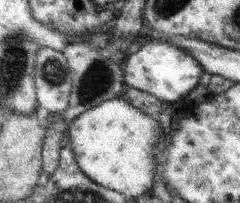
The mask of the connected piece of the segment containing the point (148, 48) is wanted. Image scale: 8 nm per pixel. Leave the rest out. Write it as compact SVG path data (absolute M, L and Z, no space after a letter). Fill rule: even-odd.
M147 37L136 50L128 53L123 62L125 85L152 94L164 106L174 102L183 104L188 94L196 88L203 67L190 52L176 48L176 44Z

